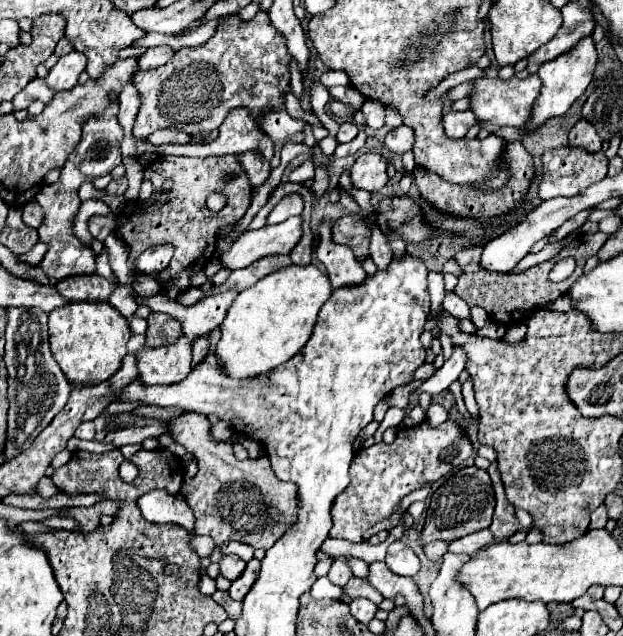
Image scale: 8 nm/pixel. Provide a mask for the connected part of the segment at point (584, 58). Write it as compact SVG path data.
M583 37L573 49L569 49L567 53L559 55L557 59L553 61L547 61L539 67L539 77L543 79L543 87L541 87L541 95L537 97L537 103L533 105L533 115L531 115L531 121L517 129L517 127L501 127L497 129L495 133L505 139L505 141L519 141L525 133L529 133L531 127L537 127L541 125L543 121L547 121L549 117L557 117L557 115L563 115L567 113L567 109L573 105L573 101L577 97L581 97L587 89L587 85L591 83L591 77L593 77L593 71L595 71L595 63L597 63L597 51L595 51L595 43L591 37Z

